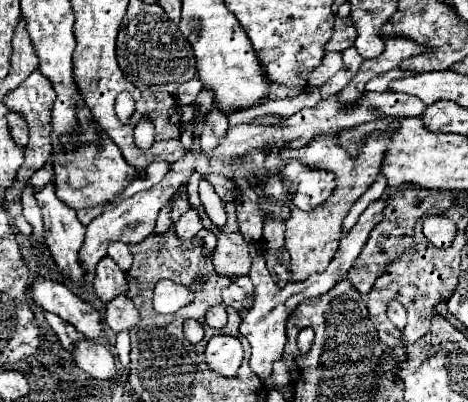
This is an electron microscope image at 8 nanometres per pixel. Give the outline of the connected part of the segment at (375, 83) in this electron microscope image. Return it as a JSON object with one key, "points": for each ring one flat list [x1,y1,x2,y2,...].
{"points":[[392,69,392,71,386,71,382,73,380,77,374,77,368,81,368,91,387,91,388,85,394,81,394,79,400,79,400,77,406,77,406,75,412,75,412,73,404,73,404,71,398,71,398,69]]}

